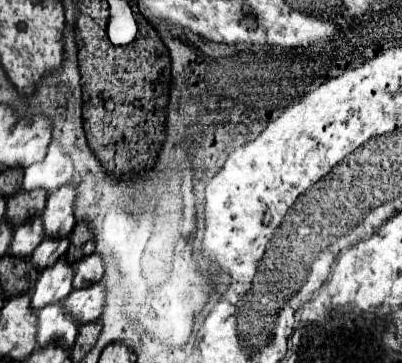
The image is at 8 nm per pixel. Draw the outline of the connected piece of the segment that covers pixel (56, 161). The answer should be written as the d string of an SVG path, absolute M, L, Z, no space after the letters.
M57 142L49 144L47 156L43 162L35 162L25 168L25 178L23 178L23 190L45 190L47 194L57 190L59 186L65 186L71 180L73 174L73 164L69 156L63 154Z

